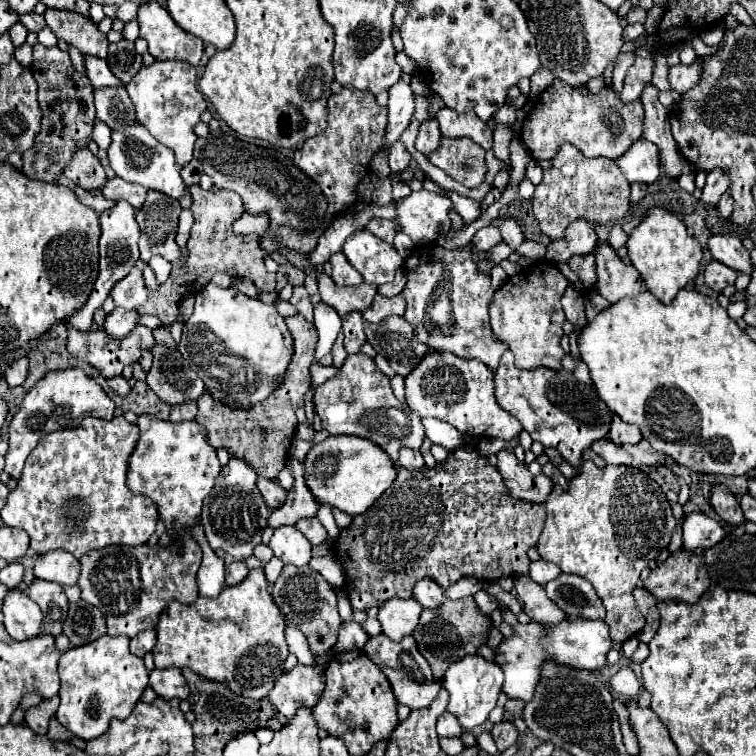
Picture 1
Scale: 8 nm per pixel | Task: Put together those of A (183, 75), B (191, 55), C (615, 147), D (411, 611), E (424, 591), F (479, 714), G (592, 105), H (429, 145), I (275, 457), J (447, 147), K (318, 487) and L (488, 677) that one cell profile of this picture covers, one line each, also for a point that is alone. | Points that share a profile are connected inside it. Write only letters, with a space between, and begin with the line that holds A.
A
B
C G
D
E
F L
H
I
J
K

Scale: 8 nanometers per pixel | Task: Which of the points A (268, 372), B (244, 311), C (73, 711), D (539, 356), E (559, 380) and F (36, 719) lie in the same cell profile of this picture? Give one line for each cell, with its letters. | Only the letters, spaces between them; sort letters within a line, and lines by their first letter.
A B
C
D
E
F

